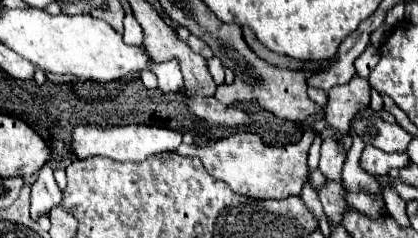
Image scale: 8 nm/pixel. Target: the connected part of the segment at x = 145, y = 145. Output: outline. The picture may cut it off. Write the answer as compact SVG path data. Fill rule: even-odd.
M129 124L129 126L115 126L115 128L75 126L71 136L71 150L79 160L93 158L93 156L107 156L119 162L143 162L151 154L171 152L179 144L181 144L181 132L159 128L159 126L145 126L145 124Z

